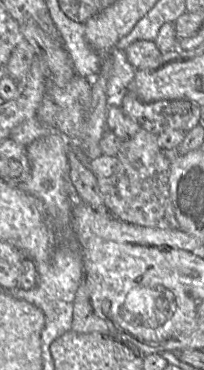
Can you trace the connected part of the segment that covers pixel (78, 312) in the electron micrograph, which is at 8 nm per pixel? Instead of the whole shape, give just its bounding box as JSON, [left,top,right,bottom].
[71,281,120,334]

